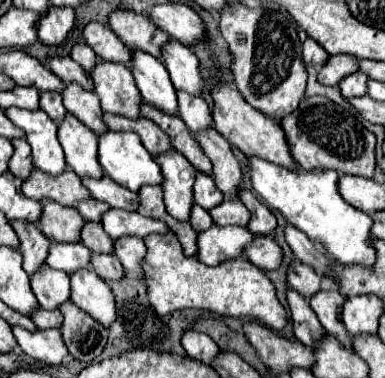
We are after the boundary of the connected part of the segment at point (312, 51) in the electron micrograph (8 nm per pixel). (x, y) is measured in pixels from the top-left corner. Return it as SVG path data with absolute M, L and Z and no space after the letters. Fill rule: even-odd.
M306 39L304 41L304 63L314 63L314 65L322 65L322 63L326 63L326 57L328 57L328 53L326 53L326 49L322 47L322 45L318 45L314 39Z

